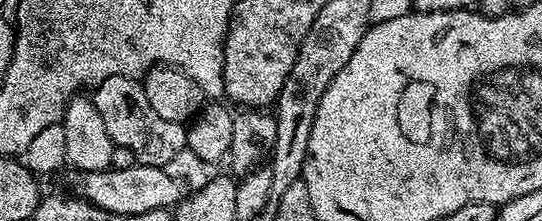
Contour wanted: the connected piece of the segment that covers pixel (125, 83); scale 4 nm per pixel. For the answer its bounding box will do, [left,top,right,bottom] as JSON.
[94,75,188,168]

